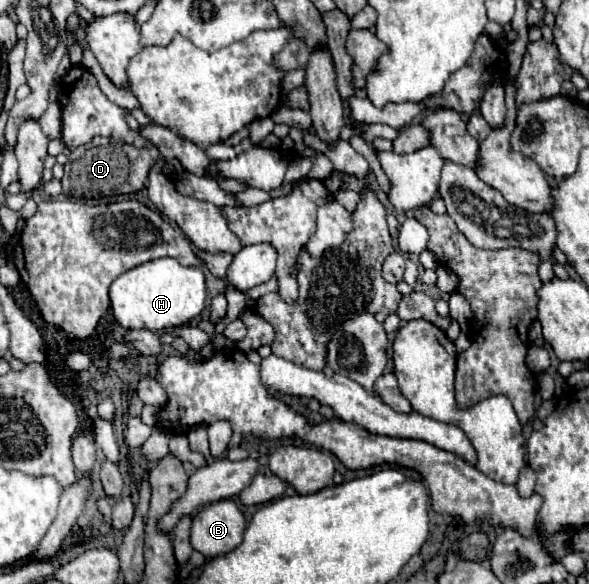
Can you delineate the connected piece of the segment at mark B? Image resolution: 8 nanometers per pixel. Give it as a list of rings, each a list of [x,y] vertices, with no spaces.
[[[232,498],[212,502],[192,518],[192,548],[206,558],[222,556],[240,546],[246,518]]]

